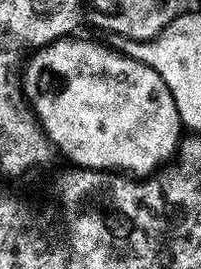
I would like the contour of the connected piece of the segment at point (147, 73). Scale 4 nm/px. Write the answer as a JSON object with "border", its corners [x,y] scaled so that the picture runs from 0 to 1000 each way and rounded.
{"border":[[[323,138],[274,145],[264,160],[239,160],[219,175],[174,178],[159,208],[129,219],[109,249],[109,335],[119,364],[139,372],[139,394],[179,428],[179,446],[199,457],[204,480],[229,494],[229,509],[259,528],[264,550],[299,561],[343,591],[343,610],[388,621],[438,621],[458,636],[592,636],[632,643],[662,658],[731,658],[781,628],[821,617],[871,580],[876,550],[905,513],[905,461],[896,450],[886,405],[871,398],[866,361],[851,357],[846,331],[806,286],[746,249],[716,242],[706,227],[652,219],[612,204],[607,193],[557,186],[512,156],[453,160],[438,145],[378,145],[383,138]]]}

